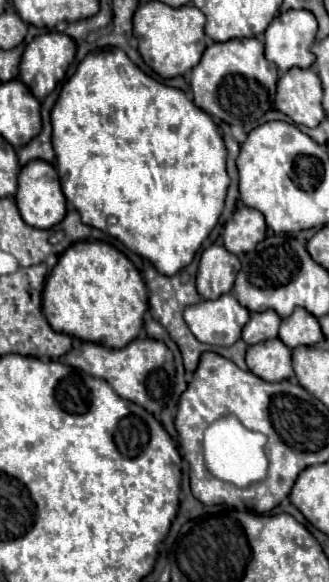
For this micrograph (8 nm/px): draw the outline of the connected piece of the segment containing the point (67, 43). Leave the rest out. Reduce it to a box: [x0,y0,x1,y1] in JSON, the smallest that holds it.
[20,30,76,102]

